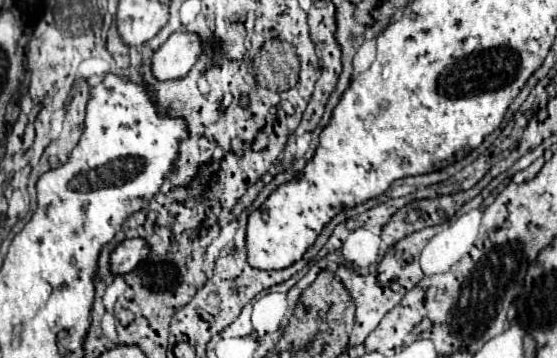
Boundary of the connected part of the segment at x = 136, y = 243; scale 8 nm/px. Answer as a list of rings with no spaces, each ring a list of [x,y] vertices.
[[[126,239],[122,241],[112,257],[110,257],[110,269],[112,273],[116,275],[122,275],[122,273],[130,273],[132,269],[138,267],[140,261],[144,261],[150,253],[150,245],[146,239]]]

